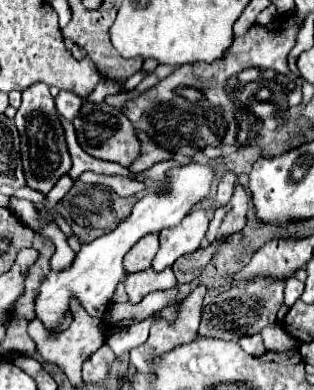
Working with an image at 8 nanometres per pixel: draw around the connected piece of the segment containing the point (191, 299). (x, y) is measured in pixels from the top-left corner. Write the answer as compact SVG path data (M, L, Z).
M198 284L190 294L182 298L178 306L178 316L174 322L168 322L164 318L158 318L152 322L148 340L142 346L130 350L130 362L138 372L148 374L148 364L146 364L148 358L170 352L176 346L182 346L194 340L200 324L204 294L206 294L206 286Z

